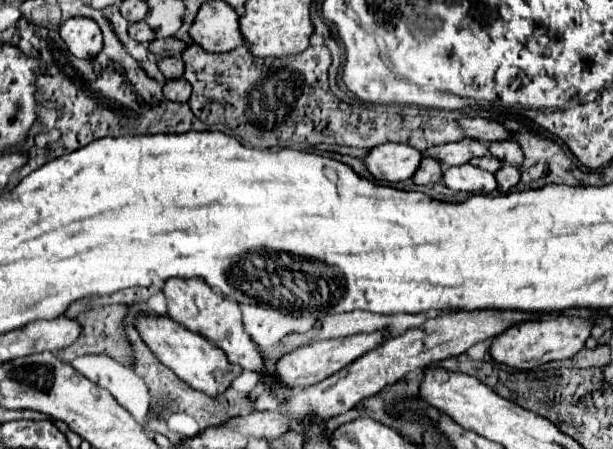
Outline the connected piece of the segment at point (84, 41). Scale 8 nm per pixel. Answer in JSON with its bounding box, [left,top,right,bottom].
[59,17,103,57]

